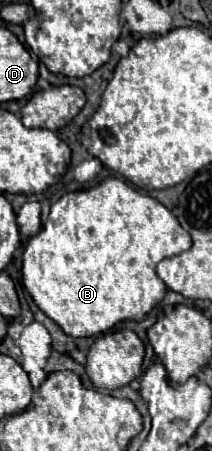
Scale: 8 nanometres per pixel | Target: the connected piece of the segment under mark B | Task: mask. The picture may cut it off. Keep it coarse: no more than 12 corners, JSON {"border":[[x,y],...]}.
{"border":[[109,176],[61,196],[23,284],[65,334],[143,320],[189,250]]}

